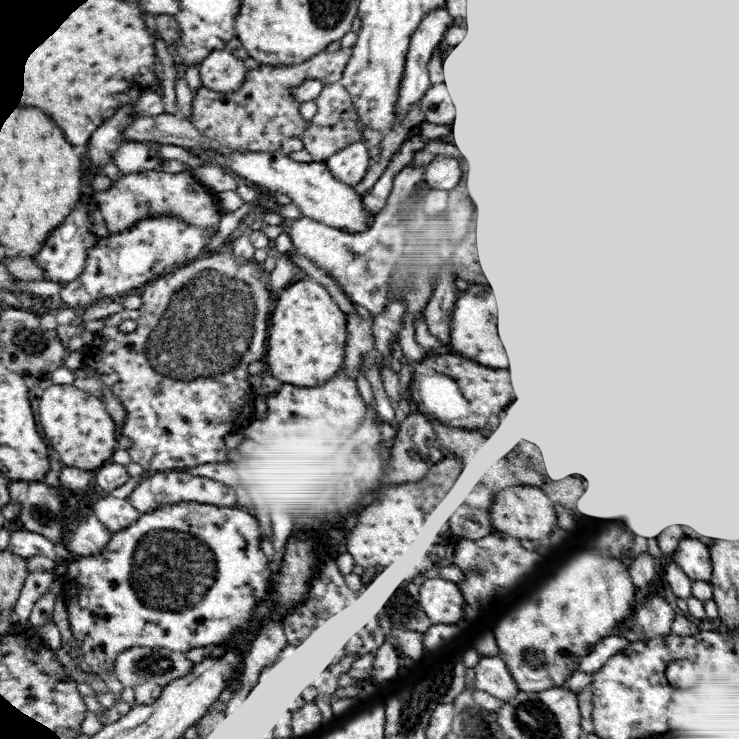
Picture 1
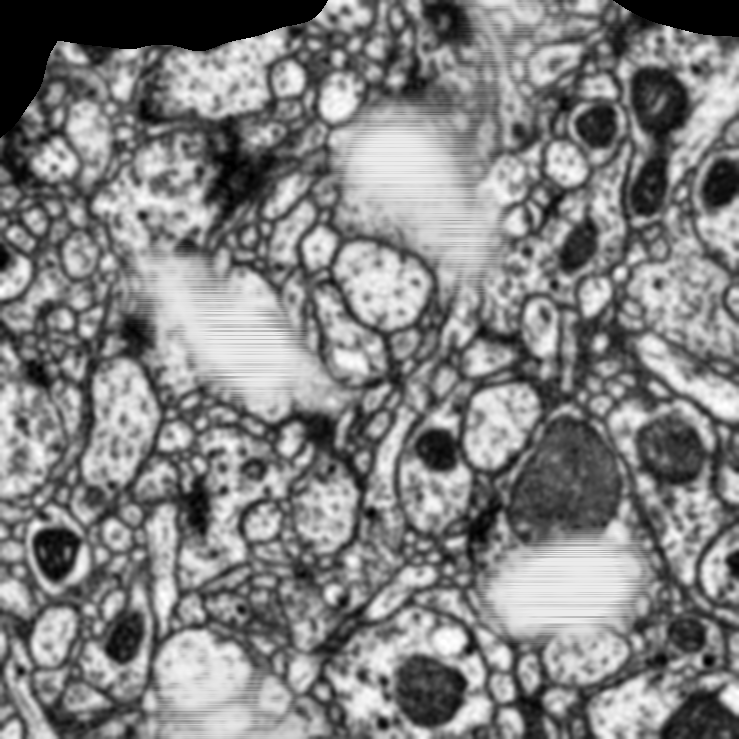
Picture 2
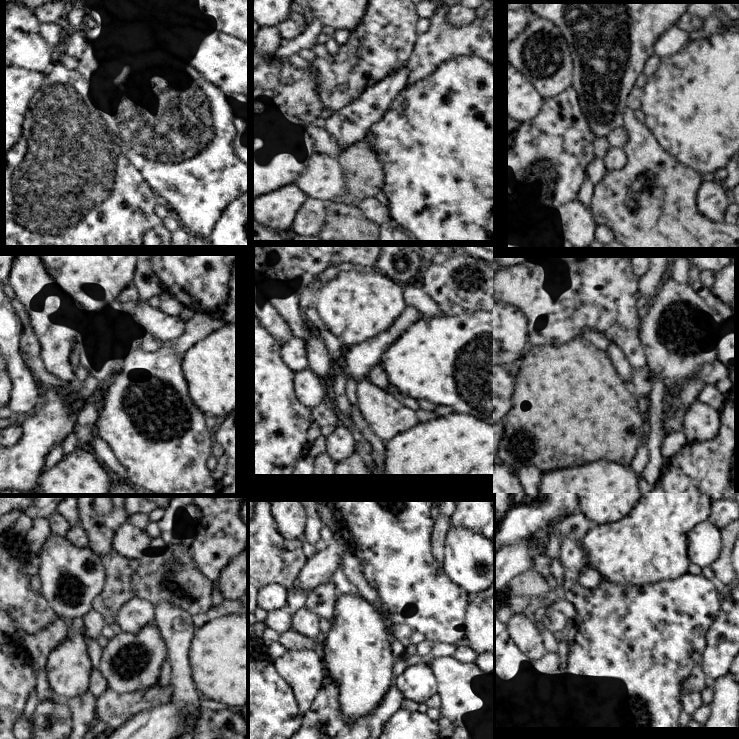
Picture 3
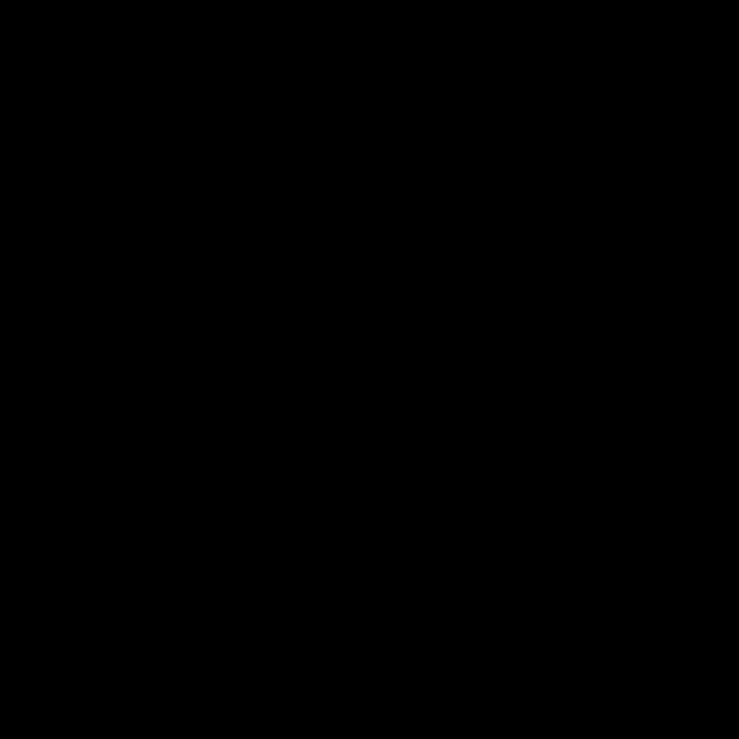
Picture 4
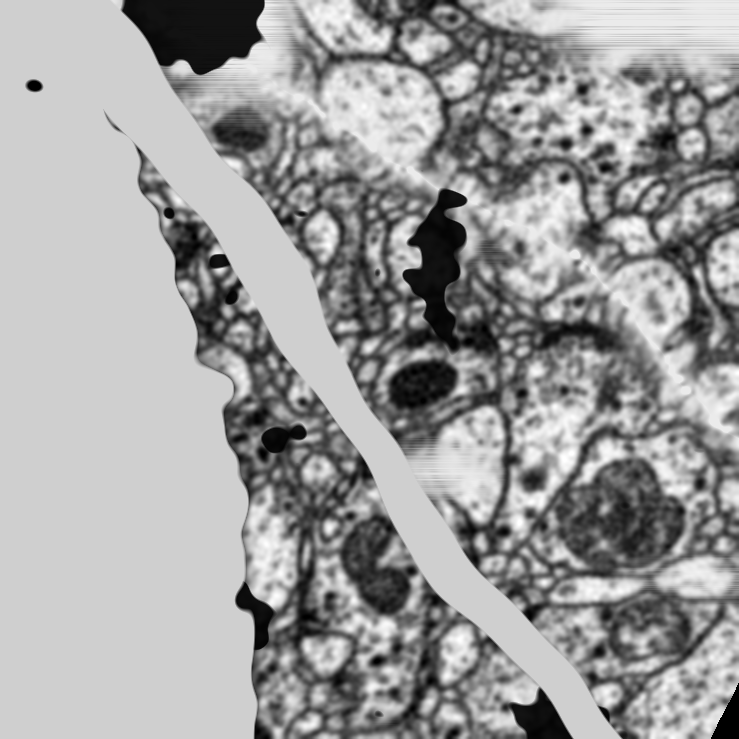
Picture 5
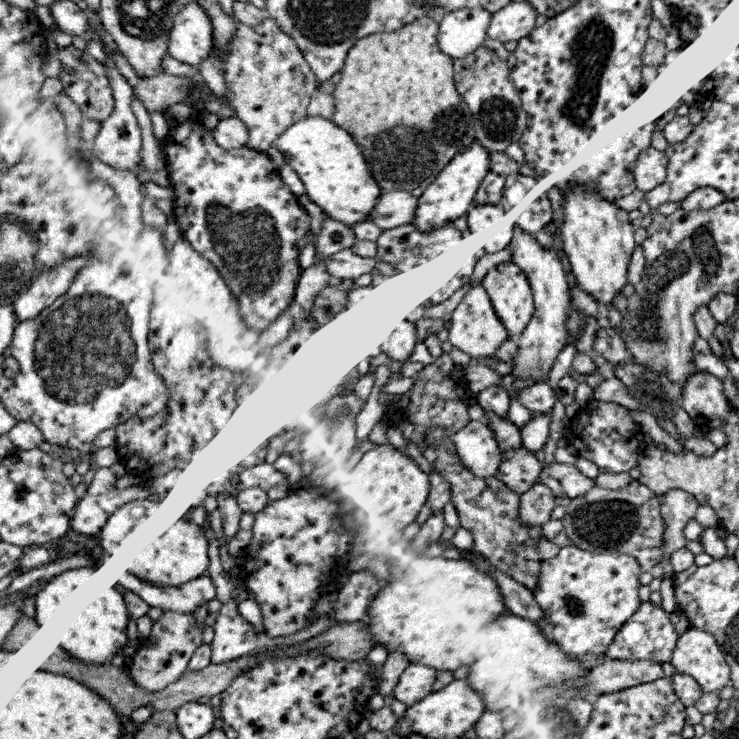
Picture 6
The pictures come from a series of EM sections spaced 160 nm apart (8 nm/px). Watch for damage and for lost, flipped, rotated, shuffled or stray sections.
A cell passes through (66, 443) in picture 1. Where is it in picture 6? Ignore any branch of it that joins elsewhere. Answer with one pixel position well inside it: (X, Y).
(163, 550)

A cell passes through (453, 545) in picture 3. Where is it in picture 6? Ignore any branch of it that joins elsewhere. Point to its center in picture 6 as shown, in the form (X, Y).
(513, 295)

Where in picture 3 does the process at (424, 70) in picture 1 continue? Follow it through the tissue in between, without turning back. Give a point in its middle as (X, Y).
(542, 164)

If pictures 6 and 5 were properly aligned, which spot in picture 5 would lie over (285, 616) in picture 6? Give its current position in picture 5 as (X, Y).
(563, 192)

